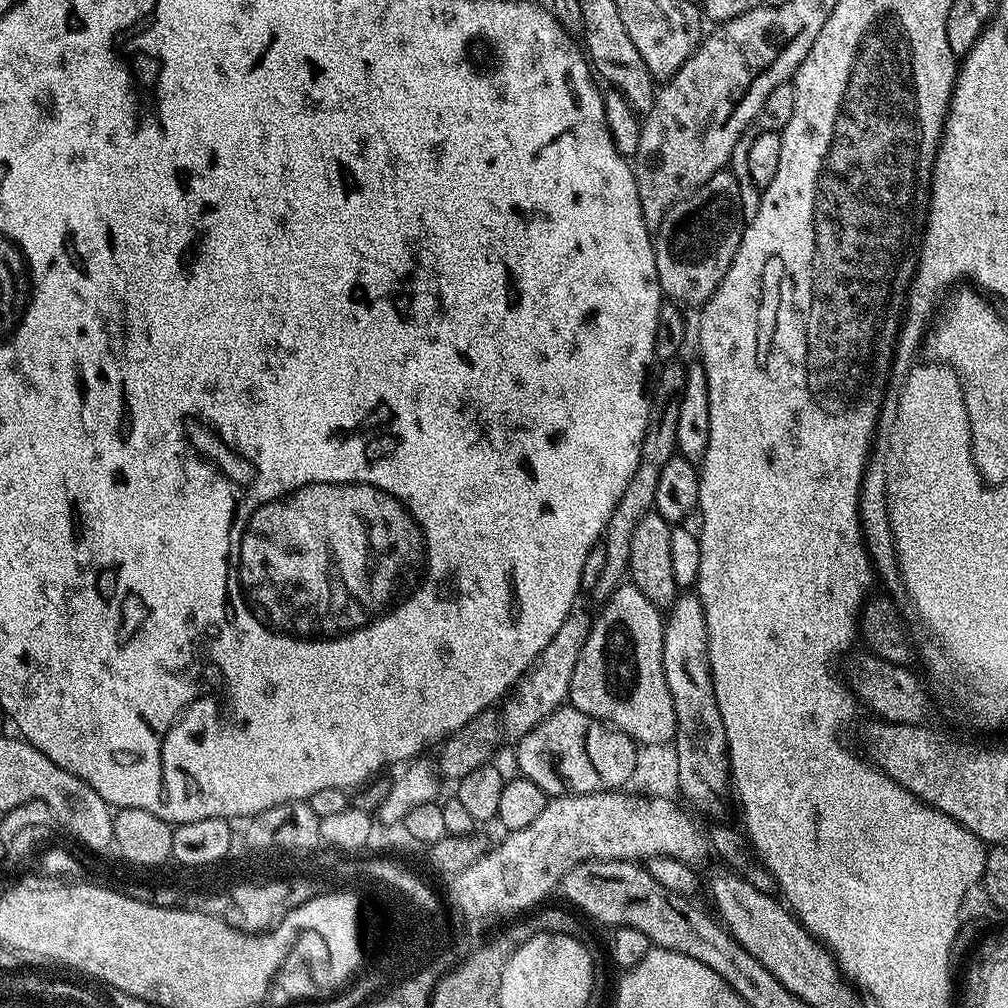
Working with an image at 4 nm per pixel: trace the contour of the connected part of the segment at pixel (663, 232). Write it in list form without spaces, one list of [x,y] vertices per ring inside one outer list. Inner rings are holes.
[[[730,170],[716,172],[689,192],[662,218],[654,232],[660,291],[677,306],[702,306],[722,282],[740,245],[746,221],[738,182]]]

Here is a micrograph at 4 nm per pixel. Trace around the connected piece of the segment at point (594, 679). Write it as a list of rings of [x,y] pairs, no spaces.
[[[630,582],[621,583],[608,600],[603,601],[600,613],[591,621],[589,636],[578,654],[578,662],[574,668],[573,678],[567,699],[571,707],[582,714],[592,716],[619,732],[625,734],[637,745],[668,744],[676,734],[674,718],[674,702],[670,698],[670,690],[666,686],[666,678],[662,670],[662,650],[664,649],[664,621],[661,609],[657,608],[638,586]]]

